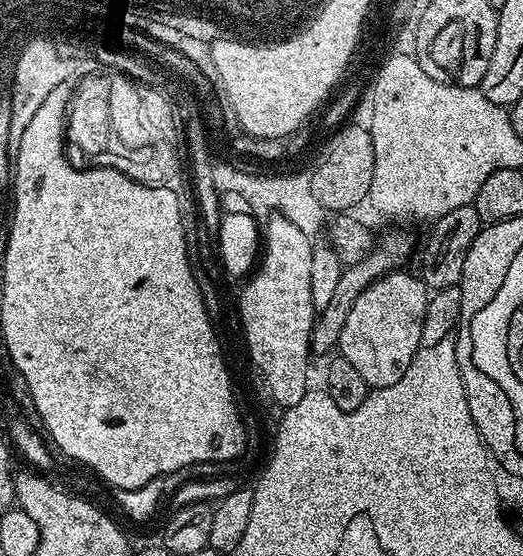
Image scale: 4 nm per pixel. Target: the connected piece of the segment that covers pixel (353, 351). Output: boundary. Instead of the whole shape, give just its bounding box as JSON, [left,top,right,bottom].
[339,272,430,386]

